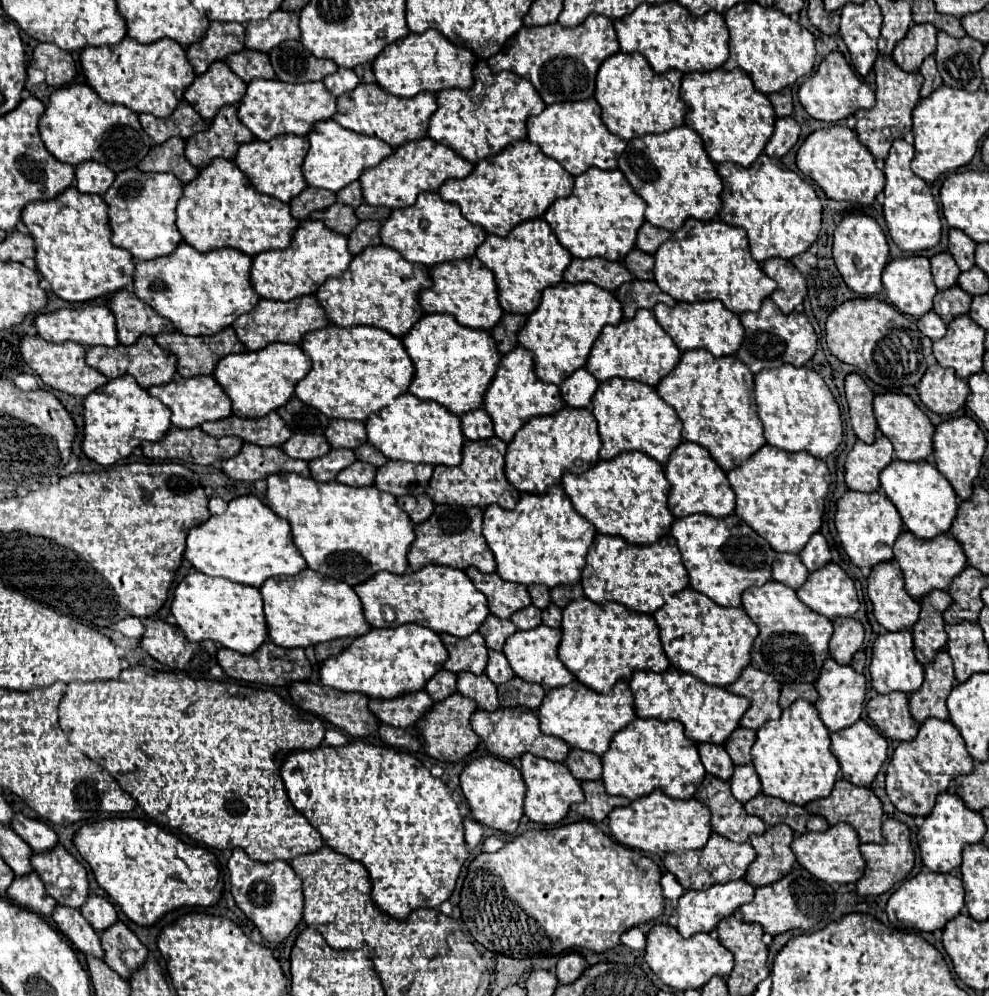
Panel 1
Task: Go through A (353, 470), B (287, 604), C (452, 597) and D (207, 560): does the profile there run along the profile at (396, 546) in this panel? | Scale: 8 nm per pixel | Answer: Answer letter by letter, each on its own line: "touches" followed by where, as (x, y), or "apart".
A: touches (353, 485)
B: touches (329, 577)
C: touches (378, 572)
D: touches (290, 531)

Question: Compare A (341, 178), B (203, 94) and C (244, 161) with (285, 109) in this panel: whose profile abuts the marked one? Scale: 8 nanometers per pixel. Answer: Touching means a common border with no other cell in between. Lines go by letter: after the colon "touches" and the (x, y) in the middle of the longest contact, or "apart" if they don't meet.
A: touches (316, 122)
B: touches (243, 94)
C: touches (280, 134)

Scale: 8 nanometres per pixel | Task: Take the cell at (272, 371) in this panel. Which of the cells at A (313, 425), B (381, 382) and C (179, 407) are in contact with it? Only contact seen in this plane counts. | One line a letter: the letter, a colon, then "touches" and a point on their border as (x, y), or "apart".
A: touches (285, 403)
B: touches (307, 371)
C: touches (223, 392)

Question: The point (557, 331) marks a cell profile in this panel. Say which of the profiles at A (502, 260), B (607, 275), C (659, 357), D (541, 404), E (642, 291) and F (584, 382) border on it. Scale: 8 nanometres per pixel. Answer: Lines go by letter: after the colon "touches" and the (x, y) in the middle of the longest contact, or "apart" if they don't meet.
A: touches (541, 295)
B: touches (589, 282)
C: touches (599, 335)
D: touches (533, 366)
E: touches (619, 302)
F: touches (570, 374)

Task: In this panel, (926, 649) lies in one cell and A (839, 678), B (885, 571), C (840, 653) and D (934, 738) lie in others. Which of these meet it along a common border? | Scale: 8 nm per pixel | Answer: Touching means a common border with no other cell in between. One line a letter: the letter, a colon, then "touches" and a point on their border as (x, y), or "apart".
A: apart
B: touches (918, 614)
C: apart
D: apart

